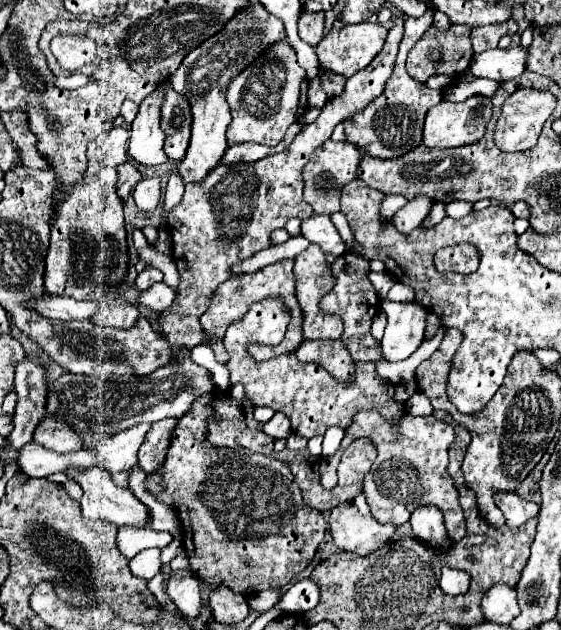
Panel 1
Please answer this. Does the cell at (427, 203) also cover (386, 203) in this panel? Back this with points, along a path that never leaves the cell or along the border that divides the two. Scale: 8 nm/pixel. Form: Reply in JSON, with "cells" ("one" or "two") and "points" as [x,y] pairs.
{"cells":"two","points":[[392,223],[393,216],[395,216],[395,214],[405,204],[407,204],[408,201]]}

